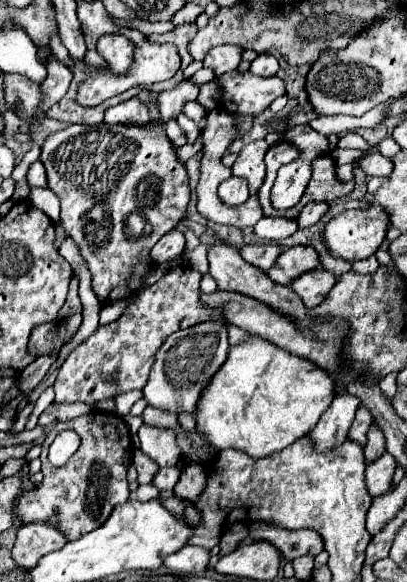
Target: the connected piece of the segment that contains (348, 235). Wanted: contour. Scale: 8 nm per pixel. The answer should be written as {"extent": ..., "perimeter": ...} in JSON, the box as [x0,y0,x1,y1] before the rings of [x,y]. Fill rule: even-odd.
{"extent":[322,205,388,261],"perimeter":[[[374,205],[370,209],[350,209],[336,215],[326,223],[322,239],[330,255],[346,261],[358,261],[358,259],[368,259],[370,255],[376,253],[376,249],[386,237],[386,229],[388,229],[388,215],[386,211],[382,211],[380,205]]]}

